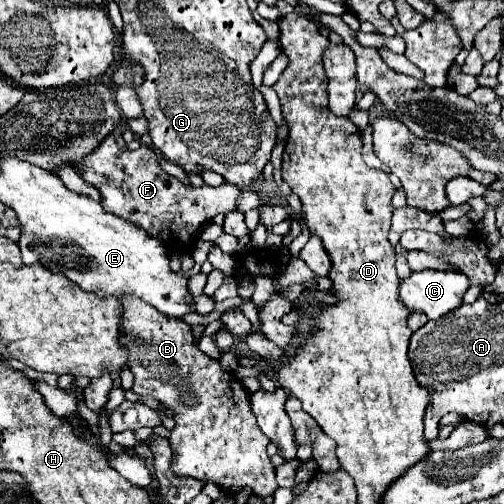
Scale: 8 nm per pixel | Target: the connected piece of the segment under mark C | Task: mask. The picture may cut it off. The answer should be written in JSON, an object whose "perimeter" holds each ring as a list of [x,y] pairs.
{"perimeter":[[[437,269],[411,271],[399,285],[399,301],[407,305],[409,311],[421,311],[429,319],[439,319],[461,305],[467,287],[469,281],[463,273]]]}

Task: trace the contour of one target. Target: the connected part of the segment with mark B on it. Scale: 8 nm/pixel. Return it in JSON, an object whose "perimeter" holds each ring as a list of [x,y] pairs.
{"perimeter":[[[121,295],[119,301],[123,307],[119,345],[129,351],[127,367],[135,377],[133,391],[137,395],[155,397],[163,407],[169,407],[175,413],[177,425],[169,437],[169,445],[173,449],[171,469],[177,475],[189,475],[205,483],[213,481],[227,493],[237,493],[249,487],[261,499],[273,495],[277,489],[277,481],[273,465],[265,453],[267,437],[263,437],[263,431],[259,429],[255,417],[251,417],[249,393],[243,389],[239,379],[233,373],[227,373],[219,361],[209,359],[201,353],[201,349],[193,341],[191,327],[181,319],[165,317],[163,313],[155,311],[153,305],[147,305],[135,295]]]}

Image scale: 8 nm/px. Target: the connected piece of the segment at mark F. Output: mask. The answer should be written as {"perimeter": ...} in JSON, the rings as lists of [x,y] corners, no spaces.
{"perimeter":[[[111,133],[101,141],[101,145],[91,155],[87,155],[85,159],[75,159],[75,167],[77,167],[77,173],[101,193],[103,209],[139,225],[141,229],[147,231],[149,237],[159,239],[161,245],[171,247],[173,251],[191,251],[191,247],[199,239],[197,235],[199,235],[201,227],[211,223],[217,213],[229,213],[235,209],[235,201],[239,197],[239,187],[229,185],[229,183],[223,183],[221,187],[209,187],[209,185],[203,185],[199,189],[187,187],[177,177],[167,175],[161,169],[157,159],[159,159],[159,155],[155,153],[155,149],[151,149],[147,145],[139,147],[137,151],[121,149],[115,141],[115,135]]]}

